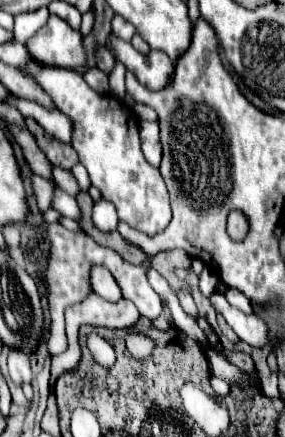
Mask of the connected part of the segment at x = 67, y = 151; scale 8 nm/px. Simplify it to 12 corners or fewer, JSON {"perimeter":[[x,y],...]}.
{"perimeter":[[31,118],[25,120],[53,166],[71,170],[79,158],[71,144],[49,138]]}

